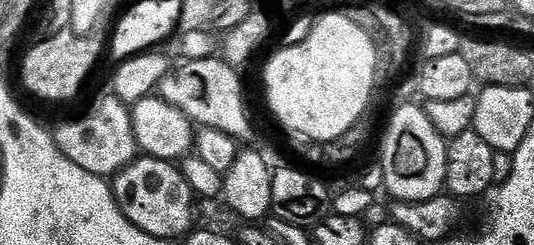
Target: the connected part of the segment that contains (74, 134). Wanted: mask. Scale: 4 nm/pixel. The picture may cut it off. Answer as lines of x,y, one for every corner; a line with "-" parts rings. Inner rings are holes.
113,91
99,98
86,117
78,121
65,121
58,129
54,128
52,134
59,151
63,151
71,163
83,167
83,171
91,171
91,175
96,177
112,178
139,156
130,106
119,100

